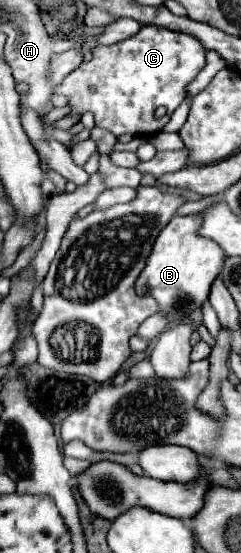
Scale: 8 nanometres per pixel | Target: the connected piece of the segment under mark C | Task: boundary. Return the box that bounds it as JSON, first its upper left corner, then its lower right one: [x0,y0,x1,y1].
[58,26,206,134]

